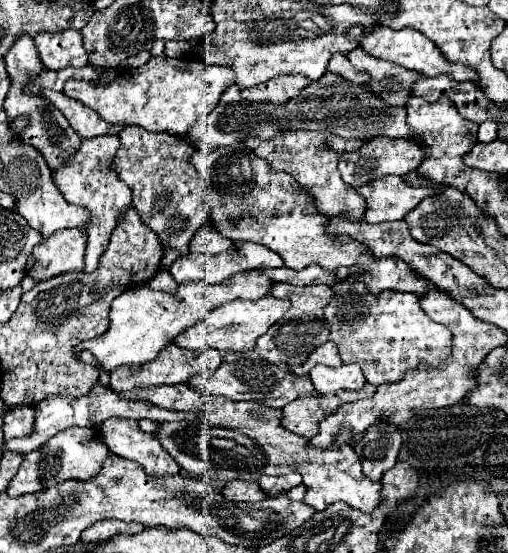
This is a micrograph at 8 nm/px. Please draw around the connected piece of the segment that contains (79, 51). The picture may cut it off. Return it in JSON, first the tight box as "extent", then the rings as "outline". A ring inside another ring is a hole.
{"extent":[35,30,89,70],"outline":[[[77,30],[43,32],[35,36],[39,58],[47,70],[61,70],[65,66],[83,68],[89,64],[87,52]]]}

